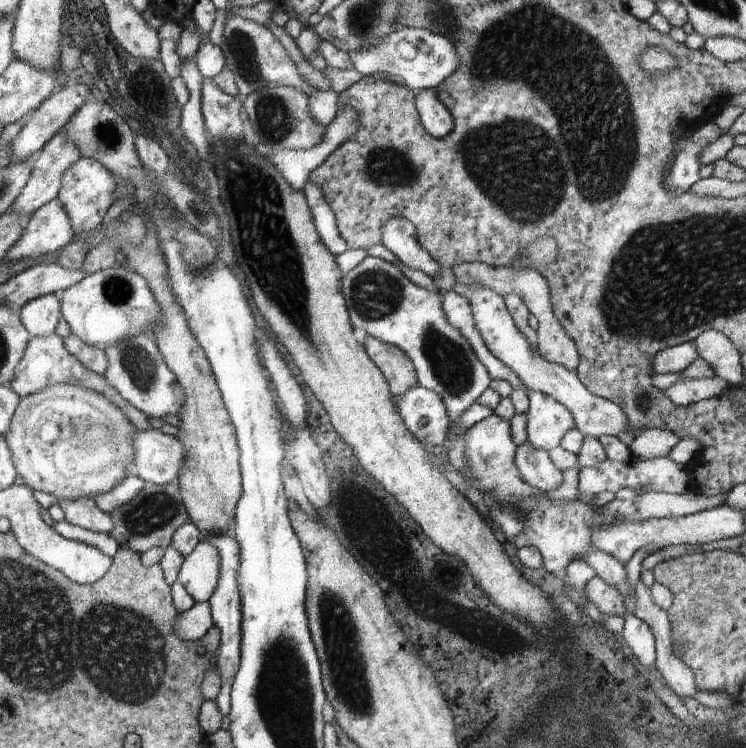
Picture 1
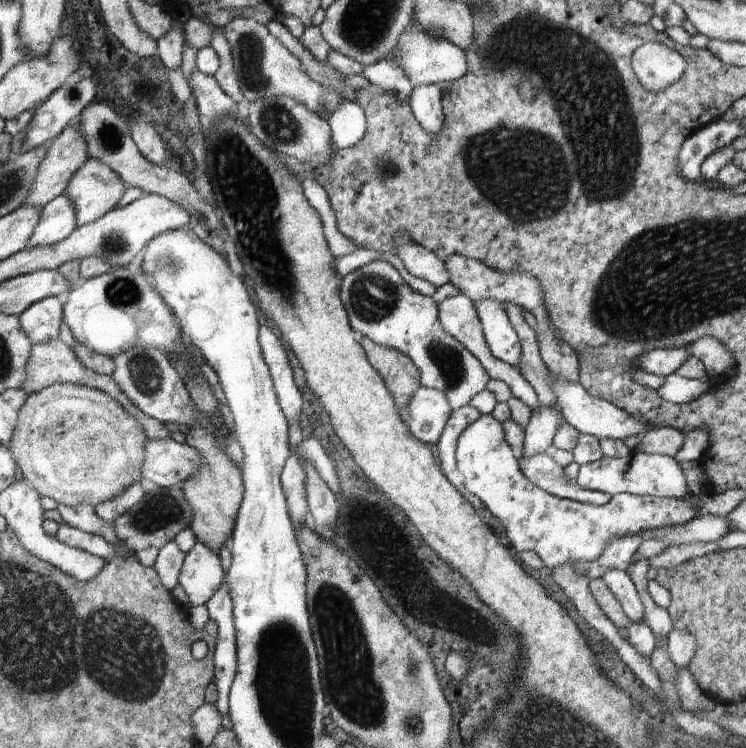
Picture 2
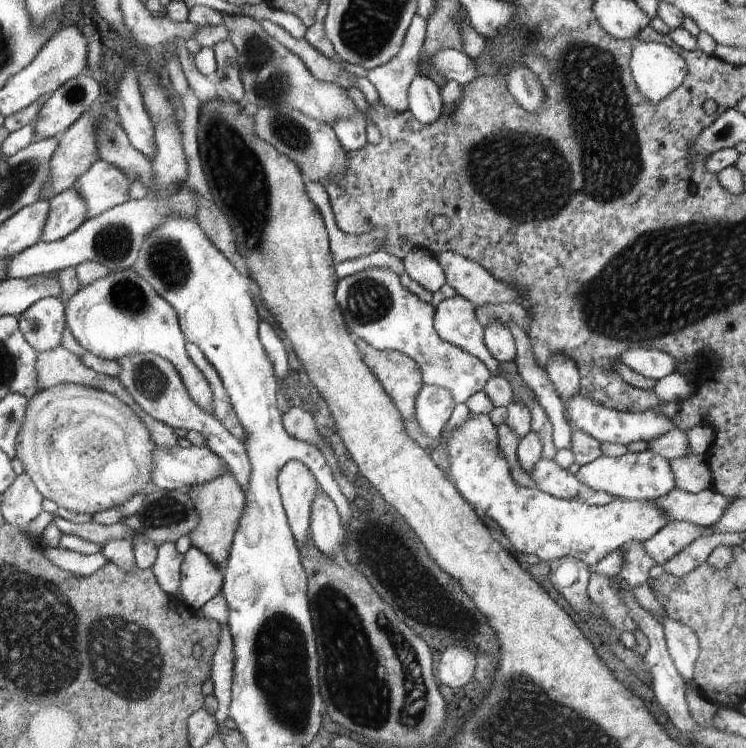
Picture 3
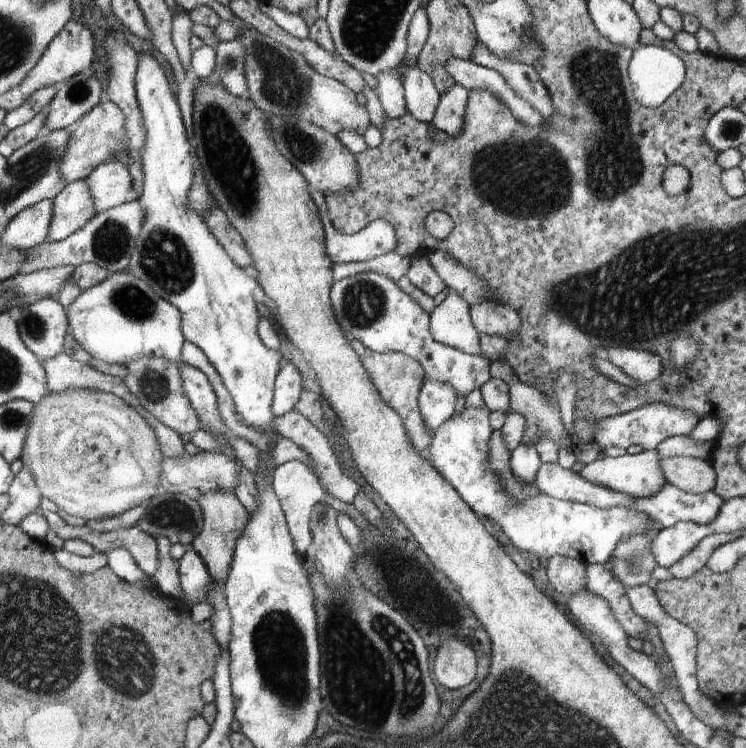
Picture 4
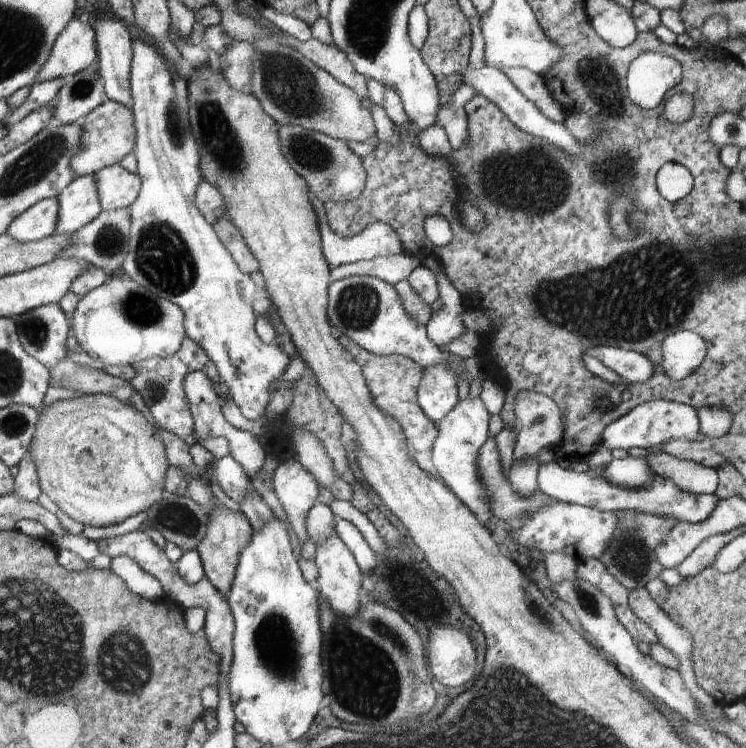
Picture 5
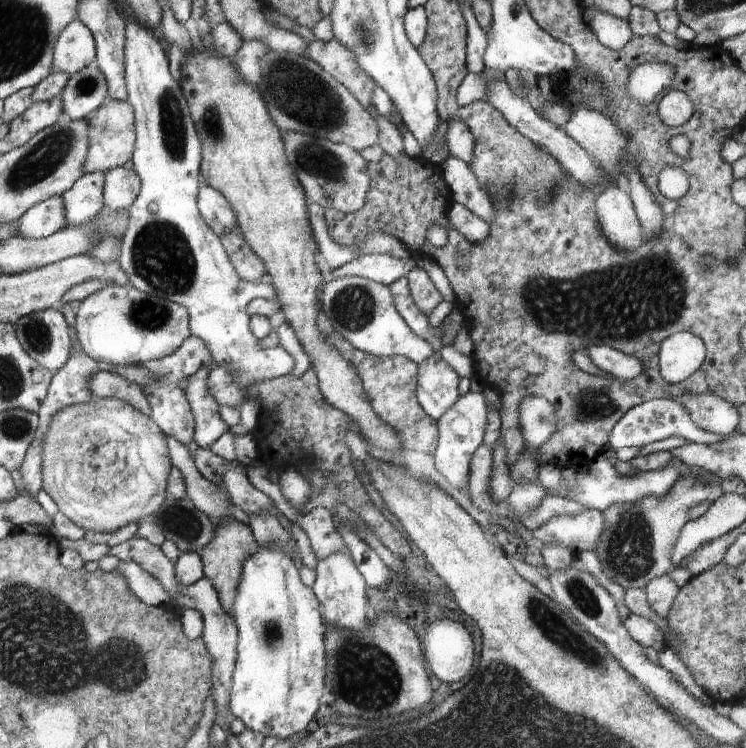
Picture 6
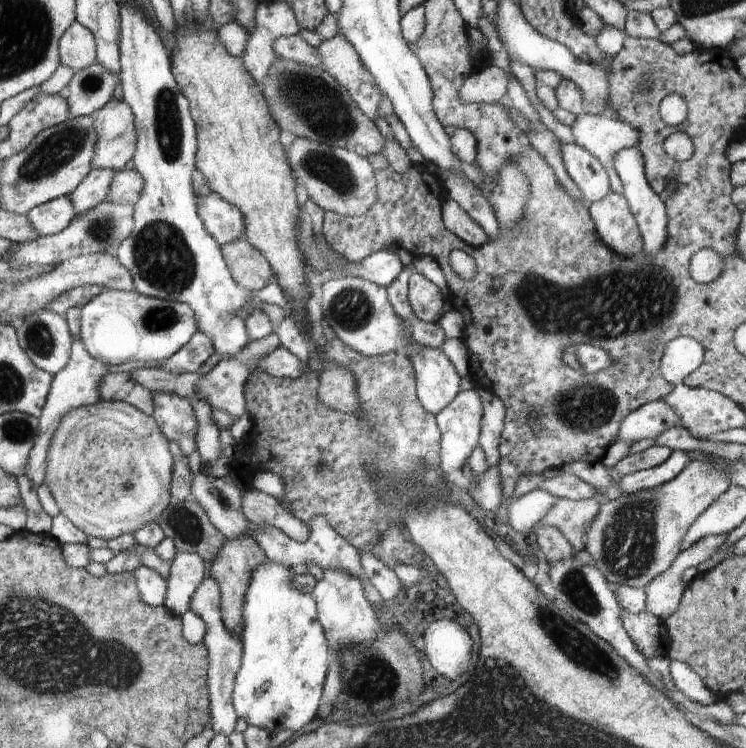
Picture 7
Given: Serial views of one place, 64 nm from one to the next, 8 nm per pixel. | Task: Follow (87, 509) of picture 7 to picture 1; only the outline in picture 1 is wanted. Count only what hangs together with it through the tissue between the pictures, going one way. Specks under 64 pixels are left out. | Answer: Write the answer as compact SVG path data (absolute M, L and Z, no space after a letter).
M73 385L47 386L22 397L3 436L17 473L33 490L60 500L90 498L116 488L134 464L134 434L139 429L100 392Z

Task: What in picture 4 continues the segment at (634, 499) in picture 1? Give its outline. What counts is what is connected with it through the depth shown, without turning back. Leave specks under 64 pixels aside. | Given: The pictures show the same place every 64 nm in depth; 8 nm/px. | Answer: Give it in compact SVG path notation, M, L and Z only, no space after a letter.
M464 406L463 410L452 414L446 422L435 431L430 447L430 460L433 467L440 472L440 476L458 492L460 498L477 514L487 517L496 525L500 525L510 542L524 552L529 552L533 557L552 558L564 555L578 562L586 564L603 564L614 554L614 548L620 540L626 540L634 534L644 534L650 524L655 520L648 514L636 512L632 508L596 508L587 504L563 501L552 498L547 494L538 494L526 500L514 500L511 494L502 486L498 474L488 466L488 440L492 436L492 427L489 421L489 412L482 408Z

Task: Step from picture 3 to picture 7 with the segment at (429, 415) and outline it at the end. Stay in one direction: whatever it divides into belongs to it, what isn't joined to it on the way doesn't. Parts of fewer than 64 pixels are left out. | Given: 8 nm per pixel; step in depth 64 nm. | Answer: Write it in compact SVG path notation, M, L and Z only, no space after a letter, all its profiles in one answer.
M422 344L418 346L420 352L408 356L415 372L418 400L436 416L460 392L461 376L442 350Z

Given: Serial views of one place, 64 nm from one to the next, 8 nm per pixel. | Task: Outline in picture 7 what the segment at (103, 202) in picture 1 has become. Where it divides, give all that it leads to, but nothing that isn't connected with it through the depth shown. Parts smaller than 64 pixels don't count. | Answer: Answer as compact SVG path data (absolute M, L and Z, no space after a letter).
M120 169L114 174L107 198L114 204L136 204L144 190L144 178L136 169Z

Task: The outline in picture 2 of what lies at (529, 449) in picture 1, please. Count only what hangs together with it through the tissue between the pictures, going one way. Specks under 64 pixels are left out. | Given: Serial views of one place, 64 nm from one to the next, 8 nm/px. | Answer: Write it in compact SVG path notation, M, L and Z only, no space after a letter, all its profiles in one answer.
M546 453L534 456L522 455L520 462L522 464L519 470L522 470L523 475L548 494L595 506L605 505L611 500L612 494L608 492L586 490L578 486L577 480L570 480L564 469Z

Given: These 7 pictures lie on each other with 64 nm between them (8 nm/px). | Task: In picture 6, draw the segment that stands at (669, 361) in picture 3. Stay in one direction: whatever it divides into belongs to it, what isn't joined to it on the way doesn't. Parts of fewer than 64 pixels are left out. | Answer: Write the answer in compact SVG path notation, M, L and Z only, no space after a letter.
M592 345L586 348L586 356L592 360L592 364L596 364L600 370L604 370L606 374L613 377L628 380L640 376L644 370L644 364L636 358L636 356L628 356L628 354L620 354L618 350L614 350L609 346Z

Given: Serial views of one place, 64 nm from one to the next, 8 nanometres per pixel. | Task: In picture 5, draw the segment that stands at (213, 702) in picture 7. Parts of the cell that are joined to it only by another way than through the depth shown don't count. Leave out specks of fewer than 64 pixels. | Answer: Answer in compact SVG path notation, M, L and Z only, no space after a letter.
M143 530L128 533L126 536L118 536L118 538L100 540L100 542L96 542L96 544L98 544L98 548L100 548L100 553L104 553L112 559L118 557L132 558L144 572L148 572L148 574L152 575L160 582L162 590L164 590L168 598L176 602L178 606L188 609L202 608L202 610L206 610L206 618L203 625L204 634L206 634L206 640L208 640L210 648L212 648L212 650L218 654L218 658L220 658L220 662L218 662L219 678L224 678L226 684L229 684L235 624L228 603L224 600L224 596L212 586L212 583L206 577L200 580L198 584L192 586L184 583L175 565L168 560L164 551L156 545Z

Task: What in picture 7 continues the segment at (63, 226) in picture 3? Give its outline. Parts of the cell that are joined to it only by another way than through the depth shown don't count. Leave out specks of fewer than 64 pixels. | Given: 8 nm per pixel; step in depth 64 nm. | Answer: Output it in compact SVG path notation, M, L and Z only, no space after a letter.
M94 168L90 174L80 182L80 186L74 189L74 192L68 196L76 216L96 208L100 202L104 202L110 192L110 184L114 178L116 170L108 168Z

